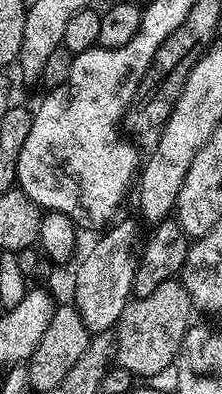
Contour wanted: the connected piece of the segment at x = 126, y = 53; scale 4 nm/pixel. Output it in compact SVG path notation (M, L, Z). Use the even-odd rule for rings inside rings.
M137 31L132 40L129 40L128 44L124 44L123 47L118 48L106 48L105 52L95 52L95 50L85 50L83 54L74 55L74 63L72 64L72 72L68 76L65 86L59 86L58 89L49 91L39 106L36 106L34 110L34 119L32 120L32 132L28 132L28 140L24 140L24 148L20 148L20 160L18 161L18 174L24 174L24 178L18 178L17 185L28 186L26 182L42 182L44 184L44 198L54 198L52 202L46 202L44 200L37 200L40 196L31 196L31 200L41 206L43 211L54 211L56 213L64 213L69 215L71 221L75 224L81 224L86 228L102 228L108 224L108 216L116 216L119 211L116 209L116 204L124 204L120 200L120 196L128 196L124 192L124 188L132 188L128 185L128 180L136 180L136 175L140 170L140 154L138 158L137 145L133 141L128 144L116 144L116 136L120 132L112 132L112 130L120 130L120 127L116 124L112 124L116 118L122 118L120 112L128 112L124 109L124 104L128 104L128 98L134 98L132 96L132 90L138 90L140 80L144 76L144 72L148 72L148 68L152 64L152 60L156 56L156 50L152 50L150 54L142 54L142 46L138 46L138 38L140 38L140 32ZM92 208L110 208L108 214L102 218L100 214L100 220L94 220L92 216Z

